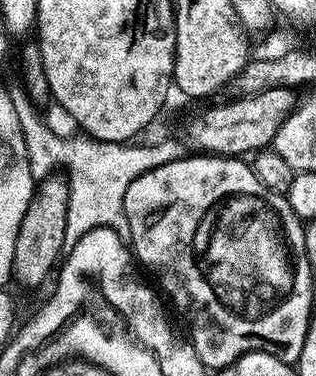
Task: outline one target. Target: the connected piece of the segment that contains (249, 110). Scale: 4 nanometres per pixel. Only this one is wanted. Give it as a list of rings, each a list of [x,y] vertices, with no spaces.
[[[282,86],[263,90],[260,94],[236,97],[236,102],[227,102],[224,106],[211,106],[208,110],[193,115],[187,124],[180,128],[178,139],[188,151],[202,151],[207,156],[254,155],[274,143],[276,132],[281,128],[281,124],[285,124],[285,120],[297,105],[295,94],[294,89]]]

